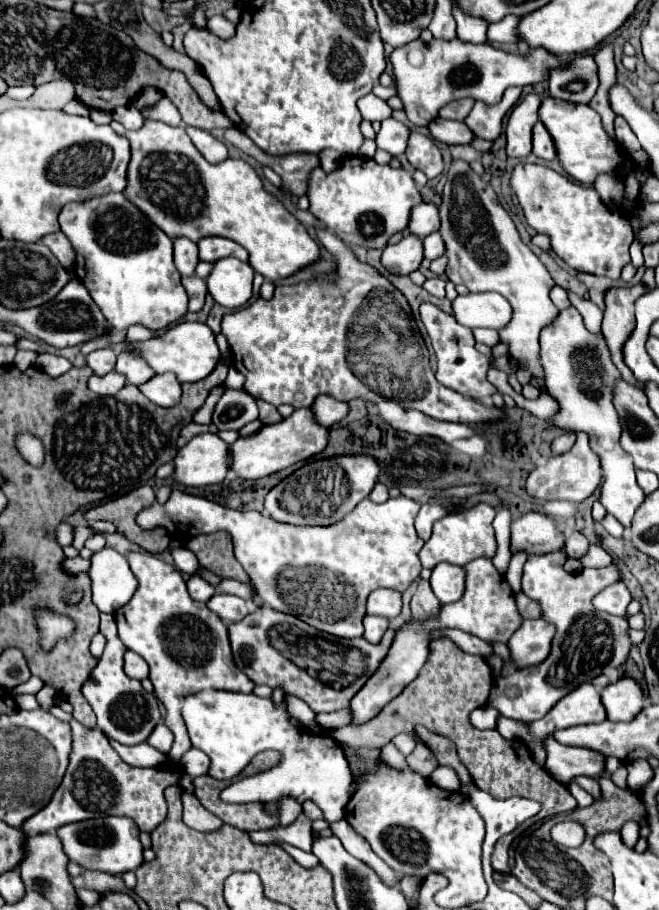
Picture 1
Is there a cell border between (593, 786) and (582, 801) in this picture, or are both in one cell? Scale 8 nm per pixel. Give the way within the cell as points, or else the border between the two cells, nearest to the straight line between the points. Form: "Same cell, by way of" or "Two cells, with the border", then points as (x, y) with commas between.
Two cells, with the border (575, 781), (583, 789), (585, 789), (587, 793), (590, 793), (593, 796), (594, 800)

